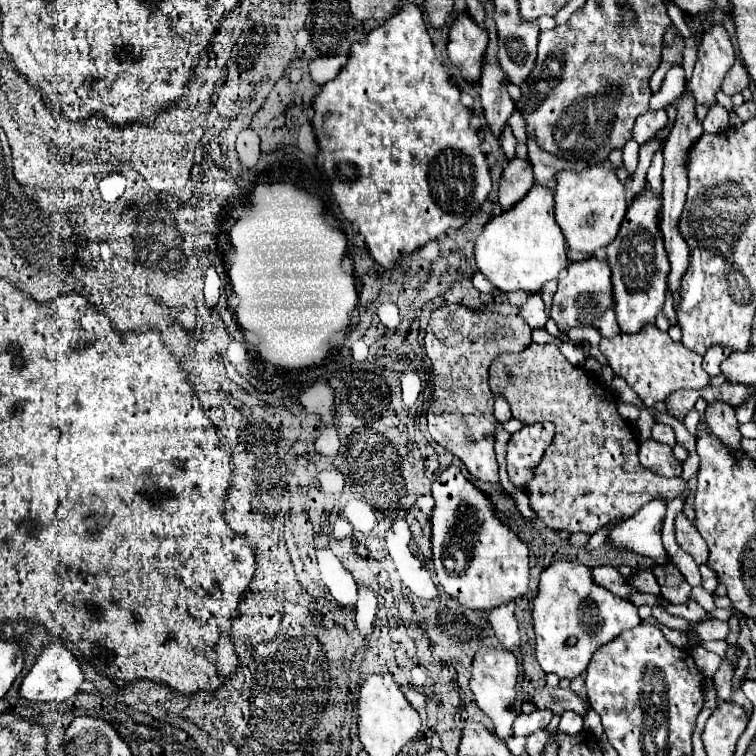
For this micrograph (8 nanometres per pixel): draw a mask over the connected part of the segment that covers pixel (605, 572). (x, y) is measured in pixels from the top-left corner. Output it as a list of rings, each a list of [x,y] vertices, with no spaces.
[[[612,566],[592,568],[592,580],[594,580],[598,586],[610,590],[612,594],[616,594],[616,596],[620,596],[620,598],[632,594],[630,588],[624,588],[624,576],[622,576],[616,568],[612,568]]]

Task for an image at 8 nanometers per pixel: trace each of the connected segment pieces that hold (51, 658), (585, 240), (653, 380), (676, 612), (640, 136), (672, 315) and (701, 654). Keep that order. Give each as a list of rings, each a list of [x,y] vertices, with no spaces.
[[[50,644],[34,662],[32,670],[28,672],[28,676],[24,678],[22,686],[20,686],[20,696],[30,700],[30,702],[64,702],[68,698],[72,698],[74,694],[78,694],[78,686],[84,680],[84,672],[80,670],[78,660],[74,658],[74,654],[64,648],[62,644]]]
[[[590,166],[584,168],[582,172],[558,170],[554,202],[556,202],[556,222],[562,228],[566,244],[574,252],[586,252],[586,254],[592,254],[594,250],[608,246],[616,238],[618,228],[628,210],[622,182],[618,180],[614,170],[604,166]]]
[[[648,326],[638,334],[616,334],[614,338],[602,338],[600,352],[608,358],[610,368],[620,374],[628,386],[652,408],[656,402],[666,400],[674,390],[700,390],[710,384],[710,376],[702,368],[702,356],[684,348],[682,342],[672,342],[668,332]]]
[[[688,600],[688,602],[678,604],[678,606],[668,604],[668,606],[664,606],[664,610],[666,610],[668,614],[672,614],[672,616],[680,616],[680,618],[686,618],[686,620],[690,620],[690,622],[696,622],[696,620],[700,620],[700,618],[708,618],[708,612],[702,610],[694,600]]]
[[[650,110],[638,116],[636,124],[634,124],[634,140],[638,144],[646,144],[648,140],[652,140],[652,136],[656,134],[656,130],[666,126],[666,110]]]
[[[668,289],[666,293],[665,303],[663,306],[663,312],[665,313],[669,320],[670,327],[674,326],[675,322],[678,322],[677,315],[673,308],[673,302],[674,302],[673,294],[670,291],[670,289]]]
[[[694,648],[692,656],[694,656],[694,662],[696,662],[696,666],[700,668],[700,672],[704,676],[714,676],[716,670],[718,670],[718,666],[720,666],[720,660],[722,660],[718,654],[708,652],[704,648]]]

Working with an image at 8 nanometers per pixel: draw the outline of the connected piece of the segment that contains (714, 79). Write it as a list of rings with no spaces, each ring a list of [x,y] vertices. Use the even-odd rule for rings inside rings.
[[[716,22],[702,36],[696,68],[688,82],[688,90],[696,96],[696,104],[708,104],[708,106],[716,104],[714,94],[720,90],[720,84],[726,72],[732,68],[734,60],[736,54],[730,36],[726,28],[720,22]]]

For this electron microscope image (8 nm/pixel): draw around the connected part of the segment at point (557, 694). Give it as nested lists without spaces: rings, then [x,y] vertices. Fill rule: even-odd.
[[[542,686],[542,688],[536,688],[530,702],[538,708],[538,710],[552,710],[554,714],[562,716],[562,710],[574,710],[578,712],[580,716],[586,714],[586,704],[584,700],[572,692],[570,688],[550,688],[550,686]]]

